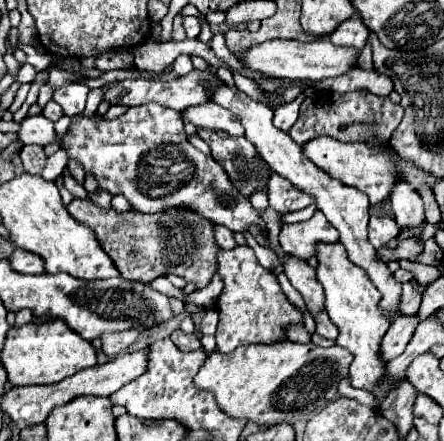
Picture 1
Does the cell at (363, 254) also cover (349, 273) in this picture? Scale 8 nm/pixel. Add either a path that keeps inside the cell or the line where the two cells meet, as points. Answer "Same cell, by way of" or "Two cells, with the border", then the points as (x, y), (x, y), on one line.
Two cells, with the border (339, 242), (342, 242), (342, 245), (346, 248), (348, 259), (354, 265), (364, 269), (375, 286)

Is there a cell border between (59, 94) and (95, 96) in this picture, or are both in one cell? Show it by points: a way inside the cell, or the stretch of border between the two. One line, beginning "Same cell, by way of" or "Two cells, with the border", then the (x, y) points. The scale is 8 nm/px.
Two cells, with the border (82, 115), (83, 111), (85, 110), (86, 101), (90, 90)

